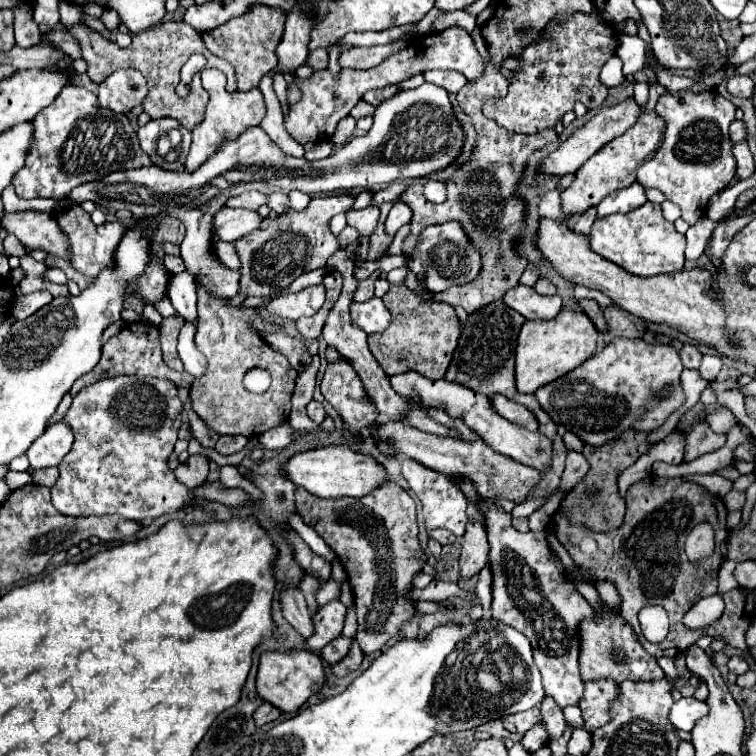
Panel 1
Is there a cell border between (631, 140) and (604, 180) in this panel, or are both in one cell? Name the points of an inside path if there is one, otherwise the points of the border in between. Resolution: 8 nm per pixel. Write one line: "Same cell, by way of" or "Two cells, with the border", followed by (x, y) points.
Same cell, by way of (620, 160)

